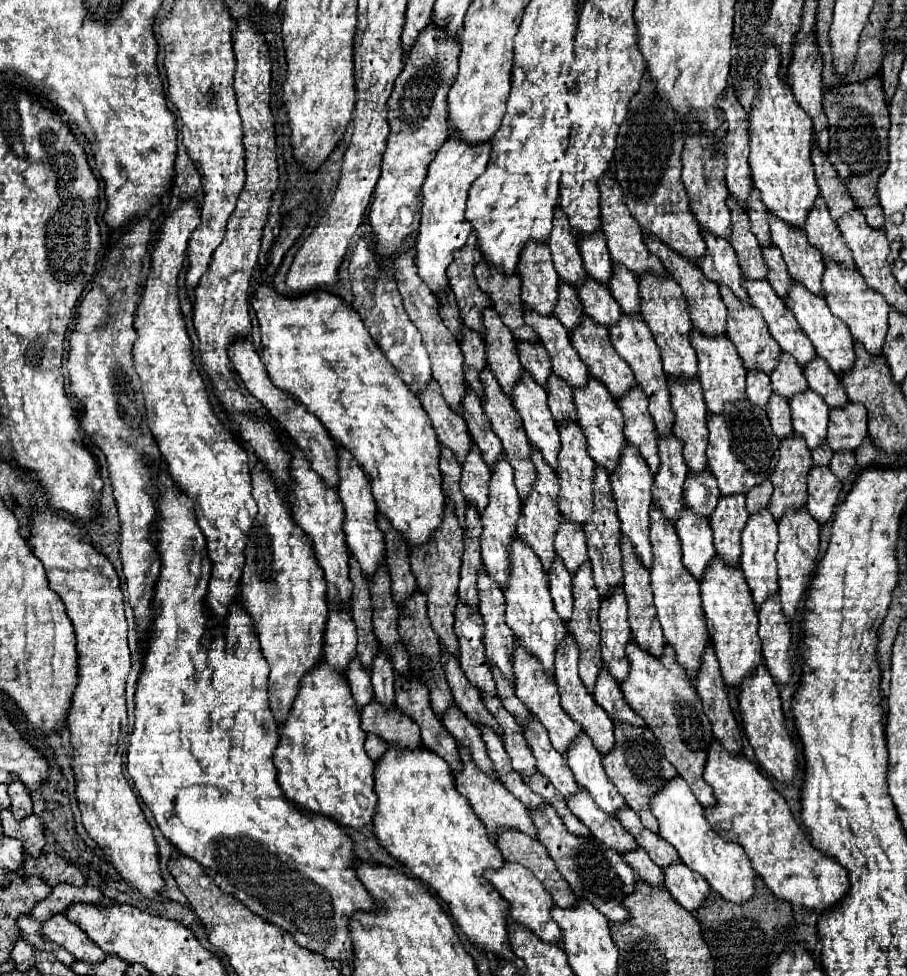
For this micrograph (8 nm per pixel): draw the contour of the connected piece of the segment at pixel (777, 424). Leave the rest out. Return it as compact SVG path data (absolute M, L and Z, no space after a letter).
M773 393L769 397L769 403L767 403L767 417L771 421L771 427L773 427L773 433L779 437L779 439L785 439L793 429L791 429L791 409L789 409L789 403L785 399L781 399L781 395Z

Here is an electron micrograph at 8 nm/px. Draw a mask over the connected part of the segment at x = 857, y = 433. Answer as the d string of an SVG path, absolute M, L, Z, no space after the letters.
M847 403L829 411L827 443L833 451L855 451L867 437L867 411L863 403Z

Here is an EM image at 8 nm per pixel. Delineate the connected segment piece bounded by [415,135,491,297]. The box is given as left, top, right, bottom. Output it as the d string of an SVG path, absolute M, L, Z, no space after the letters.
M447 137L447 141L437 151L433 163L429 165L429 175L423 185L423 209L421 209L421 227L417 237L417 267L419 277L429 285L431 291L443 297L447 289L447 267L453 261L453 251L461 249L471 233L471 225L465 219L465 203L471 183L485 171L491 155L491 143L485 141L481 147L469 147L461 139Z

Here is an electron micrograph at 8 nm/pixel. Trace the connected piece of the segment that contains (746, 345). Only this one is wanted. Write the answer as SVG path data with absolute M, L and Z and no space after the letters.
M719 287L719 293L727 305L727 337L735 343L743 363L747 369L759 369L759 371L765 371L767 375L775 369L777 361L779 361L779 355L781 355L781 347L779 343L771 337L769 329L767 329L767 323L763 319L763 315L749 303L741 303L733 291L729 291L729 287Z

